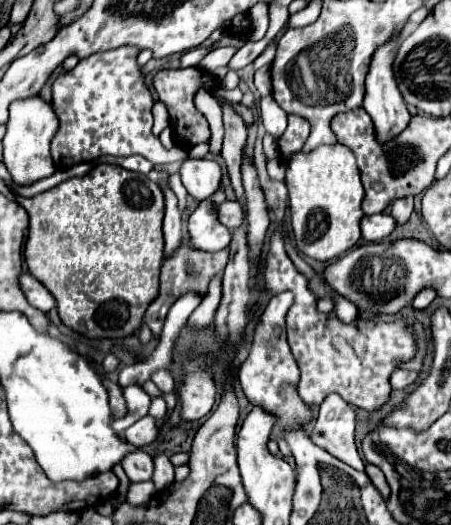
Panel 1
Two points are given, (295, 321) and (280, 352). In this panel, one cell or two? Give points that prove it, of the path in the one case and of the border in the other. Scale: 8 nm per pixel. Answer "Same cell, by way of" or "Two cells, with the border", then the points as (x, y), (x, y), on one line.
Two cells, with the border (274, 295), (283, 292), (293, 293), (293, 305), (290, 305), (286, 313), (285, 326), (290, 351), (292, 351), (292, 355), (301, 371), (298, 388)

